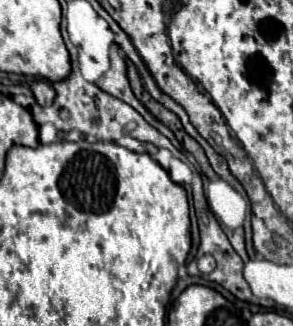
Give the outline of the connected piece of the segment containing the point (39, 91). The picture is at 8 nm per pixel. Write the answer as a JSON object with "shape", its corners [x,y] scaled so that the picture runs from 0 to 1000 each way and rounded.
{"shape":[[[123,245],[102,258],[102,276],[116,282],[116,301],[137,325],[164,325],[184,307],[184,270],[157,245]]]}

